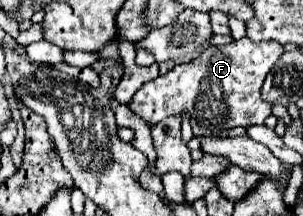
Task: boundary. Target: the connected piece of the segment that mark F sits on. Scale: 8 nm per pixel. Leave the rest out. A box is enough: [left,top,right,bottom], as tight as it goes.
[130,37,284,137]

